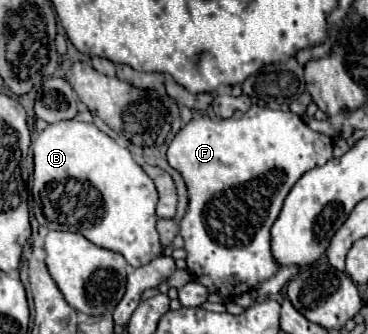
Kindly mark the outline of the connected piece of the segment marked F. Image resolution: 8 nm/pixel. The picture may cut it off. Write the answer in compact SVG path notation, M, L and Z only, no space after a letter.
M251 105L239 119L195 117L175 135L167 149L169 165L179 171L189 191L189 207L181 219L181 237L185 239L187 267L195 281L211 293L233 297L271 279L281 265L271 253L271 225L279 217L283 201L297 179L319 165L325 165L333 153L333 139L311 131L299 115L291 111L273 111Z

